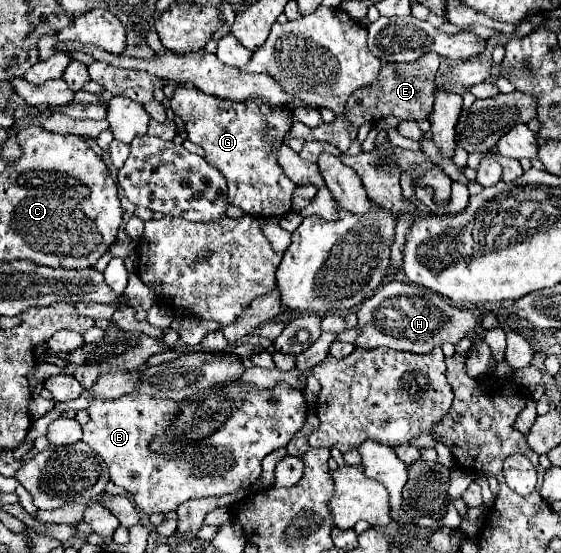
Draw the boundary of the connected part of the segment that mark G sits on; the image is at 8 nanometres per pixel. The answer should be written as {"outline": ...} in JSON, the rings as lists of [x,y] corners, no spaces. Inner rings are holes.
{"outline":[[[182,85],[182,87],[176,87],[174,97],[170,99],[170,107],[172,107],[172,111],[174,111],[176,115],[180,115],[180,117],[184,119],[186,131],[188,131],[188,141],[200,145],[200,147],[206,151],[206,157],[204,157],[204,159],[206,159],[212,167],[216,167],[216,169],[226,177],[226,181],[228,181],[228,203],[230,203],[230,205],[238,205],[240,209],[244,209],[248,215],[254,215],[254,217],[278,217],[278,219],[282,219],[282,217],[286,217],[286,215],[292,211],[292,193],[294,193],[294,189],[296,189],[296,183],[290,181],[290,179],[282,173],[282,167],[278,165],[278,161],[276,161],[276,157],[274,157],[274,147],[284,141],[284,137],[286,137],[286,133],[288,133],[288,129],[290,129],[290,125],[292,125],[290,117],[284,113],[286,107],[272,107],[272,105],[266,105],[266,101],[260,101],[260,99],[254,99],[254,101],[226,101],[226,99],[218,99],[218,97],[206,95],[206,93],[198,91],[198,89],[194,89],[194,87],[184,87],[184,85]]]}

